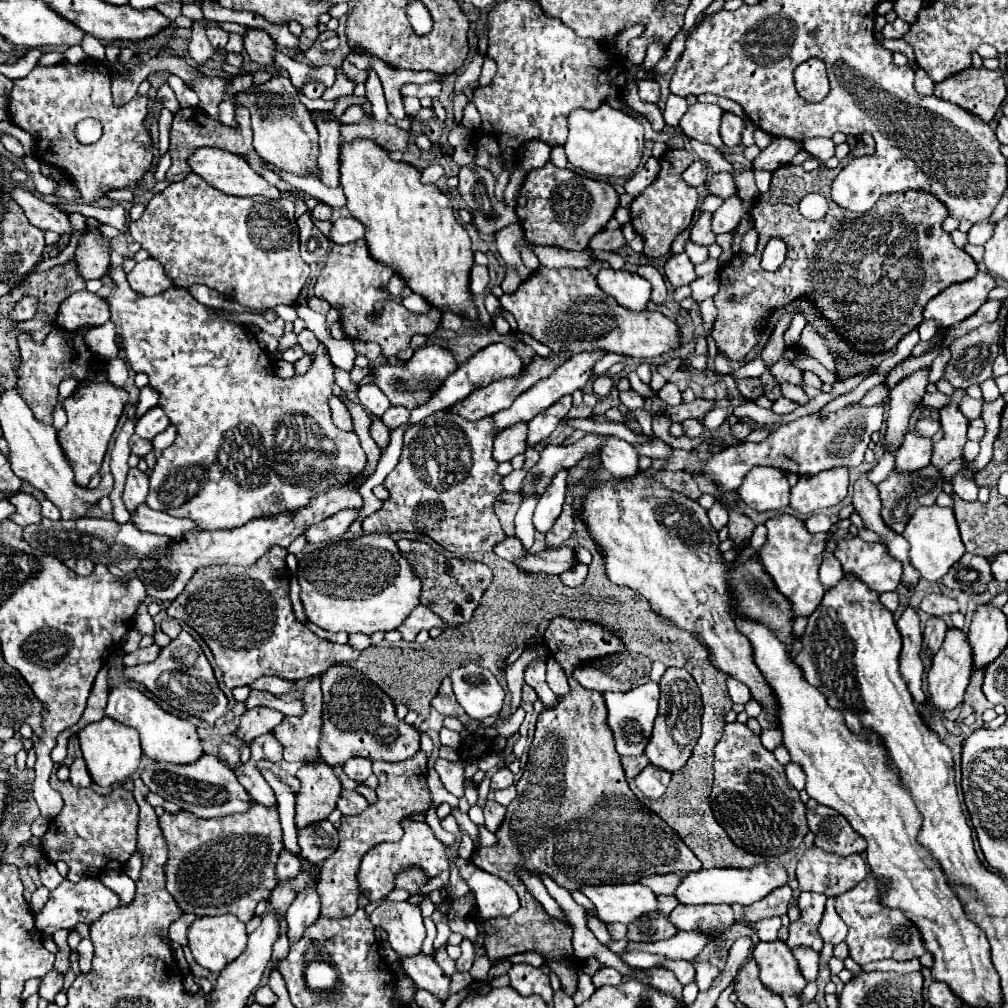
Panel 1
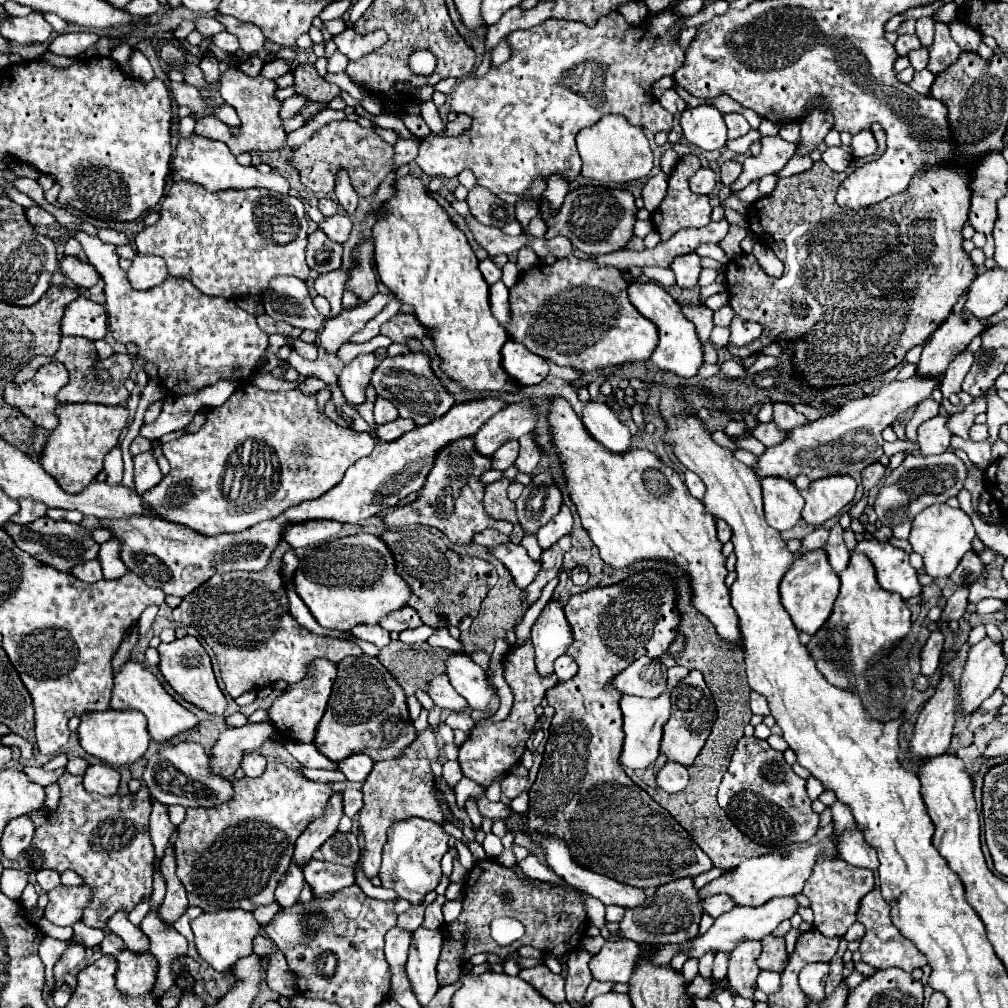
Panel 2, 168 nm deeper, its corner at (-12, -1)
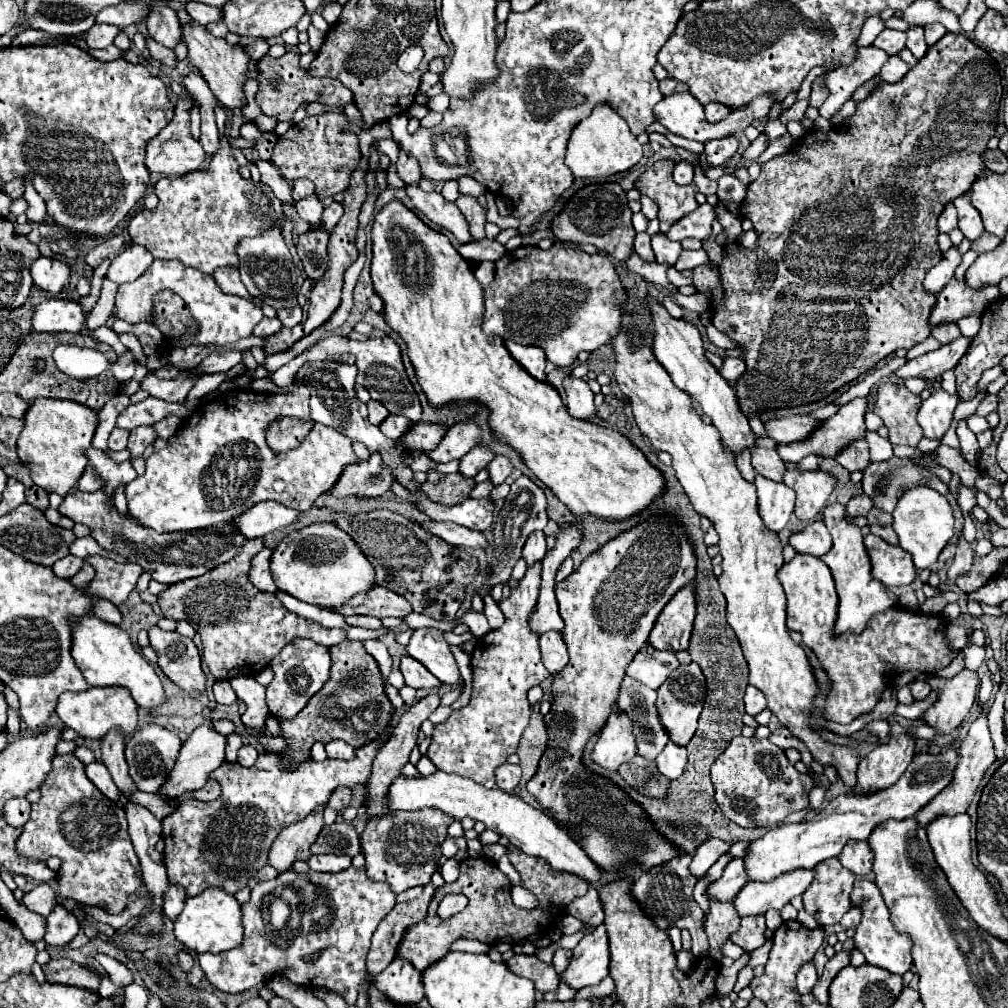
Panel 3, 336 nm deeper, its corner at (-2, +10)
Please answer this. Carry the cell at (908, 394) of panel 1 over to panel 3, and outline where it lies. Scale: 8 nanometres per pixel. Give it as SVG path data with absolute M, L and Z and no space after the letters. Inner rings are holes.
M951 279L937 295L937 305L931 313L929 323L935 327L939 323L959 321L965 315L983 313L993 301L997 301L999 295L1001 293L997 285L987 285L985 289L969 289L965 279Z

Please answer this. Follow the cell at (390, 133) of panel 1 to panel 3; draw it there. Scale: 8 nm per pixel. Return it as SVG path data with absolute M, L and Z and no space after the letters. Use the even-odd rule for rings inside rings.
M323 113L317 117L305 117L301 123L291 125L291 129L277 139L271 163L289 181L301 177L311 179L315 183L315 195L319 199L343 193L349 187L351 173L361 159L357 135L339 131L341 125L345 123L349 123L349 119L343 117L341 113Z

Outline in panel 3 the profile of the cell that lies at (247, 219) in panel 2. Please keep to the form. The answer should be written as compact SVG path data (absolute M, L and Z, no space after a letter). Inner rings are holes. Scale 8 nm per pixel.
M217 103L215 121L219 131L219 149L213 153L205 169L187 173L185 177L161 177L155 185L159 203L155 209L139 211L129 223L131 241L143 245L155 259L179 259L187 267L195 267L213 275L217 267L237 267L239 257L235 245L241 237L263 235L271 225L281 225L283 203L265 183L253 183L239 177L237 161L225 133L225 105Z

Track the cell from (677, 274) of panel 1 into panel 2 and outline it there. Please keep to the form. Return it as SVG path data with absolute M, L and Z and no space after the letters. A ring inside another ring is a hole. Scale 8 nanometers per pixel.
M695 252L683 254L673 260L671 270L681 288L695 288L699 282L699 274L701 274L701 258Z

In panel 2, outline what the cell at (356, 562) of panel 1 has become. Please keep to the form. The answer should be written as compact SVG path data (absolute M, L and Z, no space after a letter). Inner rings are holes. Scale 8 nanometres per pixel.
M367 532L339 538L339 540L319 546L319 548L305 550L301 554L301 562L295 572L295 586L297 586L297 594L303 598L303 602L311 610L313 618L323 628L331 628L331 630L339 630L339 632L349 632L357 624L379 624L379 620L383 620L383 616L389 616L391 612L403 608L407 604L407 600L411 598L411 588L397 574L395 558L393 558L391 550L379 536L367 534Z

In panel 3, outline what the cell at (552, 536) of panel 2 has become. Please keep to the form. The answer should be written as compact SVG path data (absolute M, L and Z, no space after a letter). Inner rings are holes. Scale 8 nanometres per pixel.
M537 531L537 533L531 533L525 547L523 547L523 559L527 561L527 567L531 567L533 563L537 561L543 561L547 553L547 543L545 543L545 533L543 531Z

